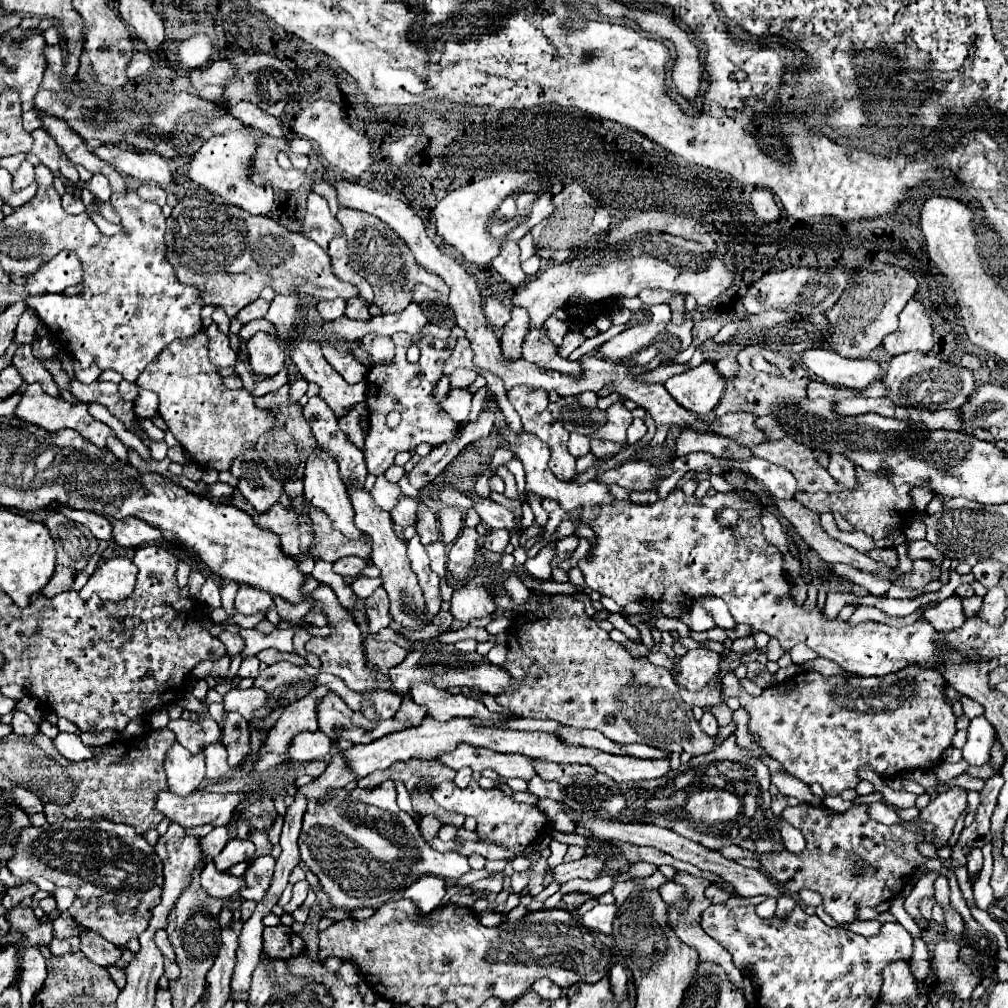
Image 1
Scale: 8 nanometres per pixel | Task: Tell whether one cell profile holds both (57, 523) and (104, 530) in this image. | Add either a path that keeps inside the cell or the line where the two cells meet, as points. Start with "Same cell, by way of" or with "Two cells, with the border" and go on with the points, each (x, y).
Two cells, with the border (55, 509), (65, 514), (66, 518), (69, 518), (71, 521), (79, 522), (82, 526), (90, 529), (90, 532), (100, 541), (100, 544)

